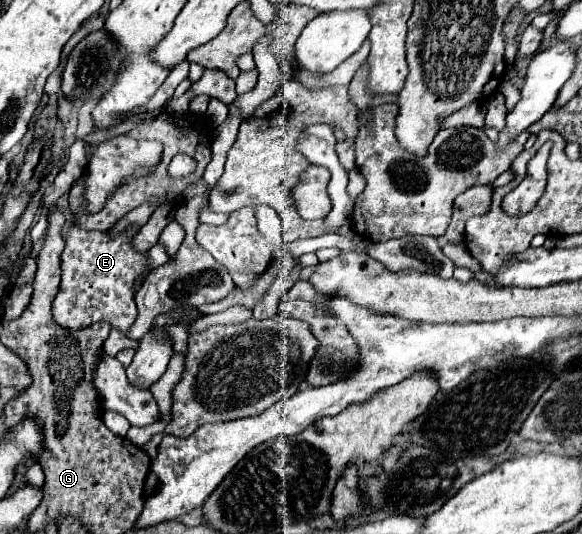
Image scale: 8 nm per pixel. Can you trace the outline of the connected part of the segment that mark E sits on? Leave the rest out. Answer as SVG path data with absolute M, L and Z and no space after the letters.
M78 226L70 228L62 252L62 282L52 302L52 316L58 326L78 330L106 320L122 334L130 330L138 316L132 284L136 276L150 272L146 254L136 254L130 246L130 234L134 230L138 228L132 226L118 238L110 238L106 232L86 232Z

